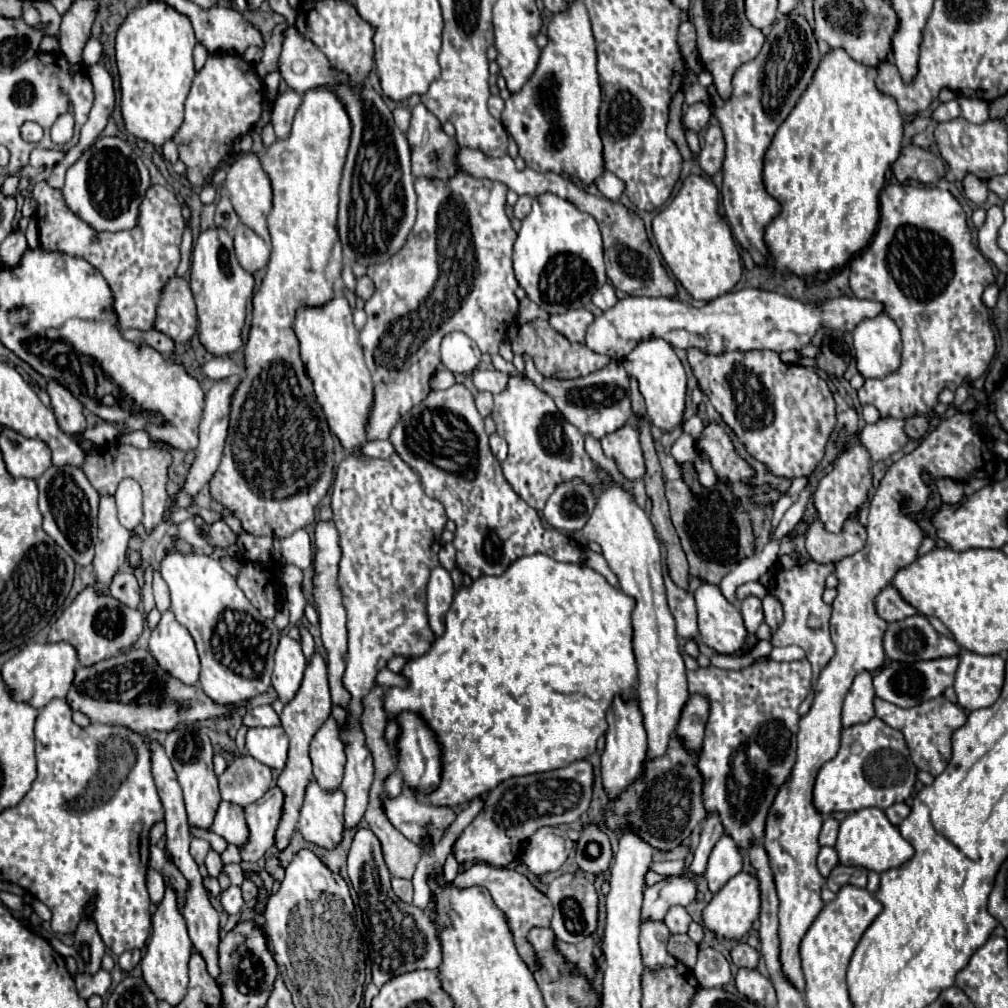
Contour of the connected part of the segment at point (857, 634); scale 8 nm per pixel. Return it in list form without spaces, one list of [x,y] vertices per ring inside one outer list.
[[[958,412],[954,418],[940,422],[930,434],[926,434],[926,438],[920,440],[920,444],[908,456],[902,456],[896,464],[888,468],[870,504],[864,548],[858,554],[842,558],[836,564],[834,574],[838,578],[838,596],[832,602],[830,618],[830,634],[836,646],[836,654],[820,672],[810,712],[800,718],[796,764],[790,772],[790,778],[780,786],[768,810],[764,830],[764,848],[770,856],[780,898],[778,936],[782,976],[800,992],[804,992],[804,976],[800,968],[798,946],[824,906],[820,898],[824,876],[818,872],[816,866],[816,856],[820,852],[818,834],[824,820],[812,804],[812,790],[822,764],[832,760],[838,752],[842,734],[842,702],[854,678],[860,672],[876,672],[884,666],[882,636],[886,632],[886,622],[874,610],[874,596],[892,582],[894,574],[902,566],[908,566],[918,558],[918,548],[924,540],[924,532],[912,518],[912,514],[922,512],[932,494],[932,484],[926,484],[922,474],[928,472],[932,478],[952,478],[958,482],[968,482],[974,478],[990,480],[996,474],[996,456],[990,450],[992,440],[992,432],[986,426],[974,424],[970,412]]]

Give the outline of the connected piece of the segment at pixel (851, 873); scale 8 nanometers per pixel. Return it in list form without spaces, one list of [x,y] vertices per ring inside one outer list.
[[[838,864],[830,872],[830,876],[826,878],[826,886],[832,892],[838,892],[844,884],[852,884],[852,886],[858,886],[858,888],[866,888],[866,880],[868,880],[868,870],[866,868]]]

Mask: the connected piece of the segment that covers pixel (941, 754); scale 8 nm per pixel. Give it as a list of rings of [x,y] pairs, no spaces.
[[[876,696],[874,698],[874,710],[876,710],[876,716],[880,720],[884,720],[888,726],[892,726],[904,734],[914,764],[920,770],[930,772],[932,776],[942,774],[944,768],[948,766],[952,734],[954,734],[954,730],[962,728],[966,724],[966,718],[968,718],[966,712],[958,704],[952,704],[946,696],[932,698],[930,702],[922,702],[922,704],[912,706],[912,708],[900,708],[900,706],[894,706],[892,702],[886,702],[886,700]]]

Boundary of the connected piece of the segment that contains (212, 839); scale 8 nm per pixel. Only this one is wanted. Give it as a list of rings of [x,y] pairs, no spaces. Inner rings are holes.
[[[190,828],[190,832],[192,832],[192,836],[198,836],[198,838],[204,838],[204,840],[208,840],[210,842],[210,846],[216,850],[216,852],[224,852],[226,850],[226,840],[222,838],[222,836],[218,836],[218,834],[214,834],[214,832],[204,832],[204,830],[198,830],[198,828]]]

